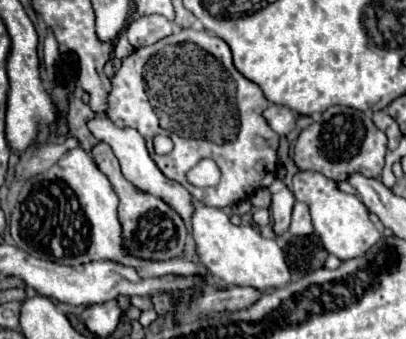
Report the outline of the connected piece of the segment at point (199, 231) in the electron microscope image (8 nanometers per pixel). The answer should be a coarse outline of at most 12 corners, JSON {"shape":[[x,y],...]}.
{"shape":[[196,202],[200,262],[226,286],[290,282],[276,240]]}

